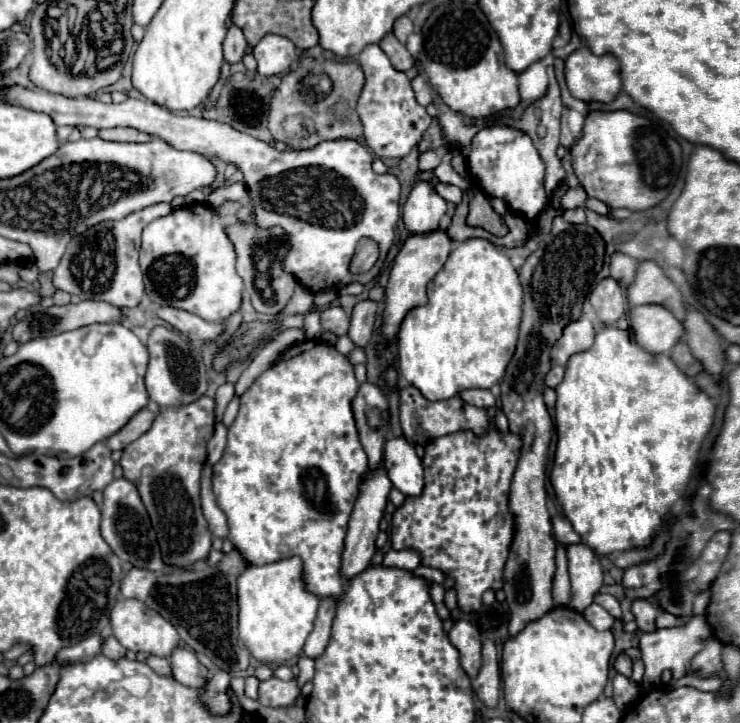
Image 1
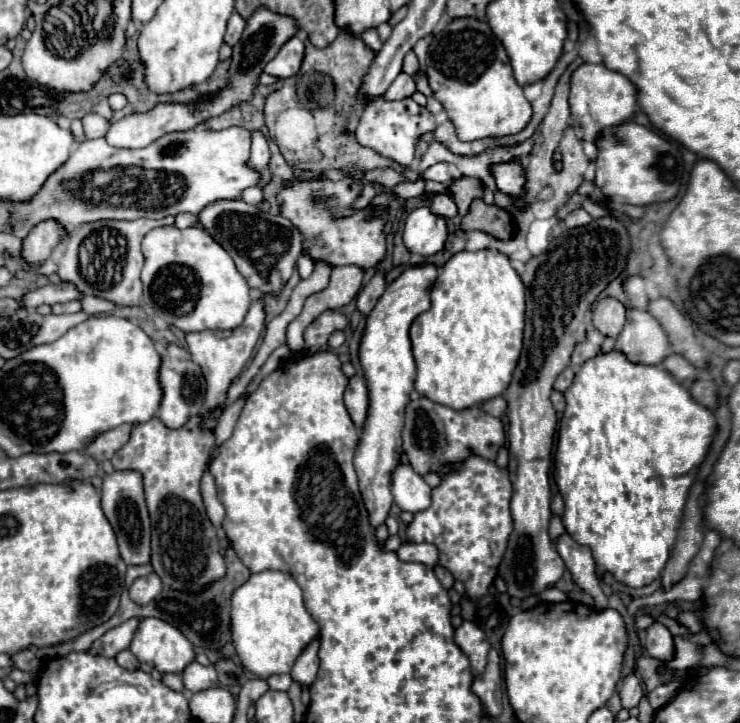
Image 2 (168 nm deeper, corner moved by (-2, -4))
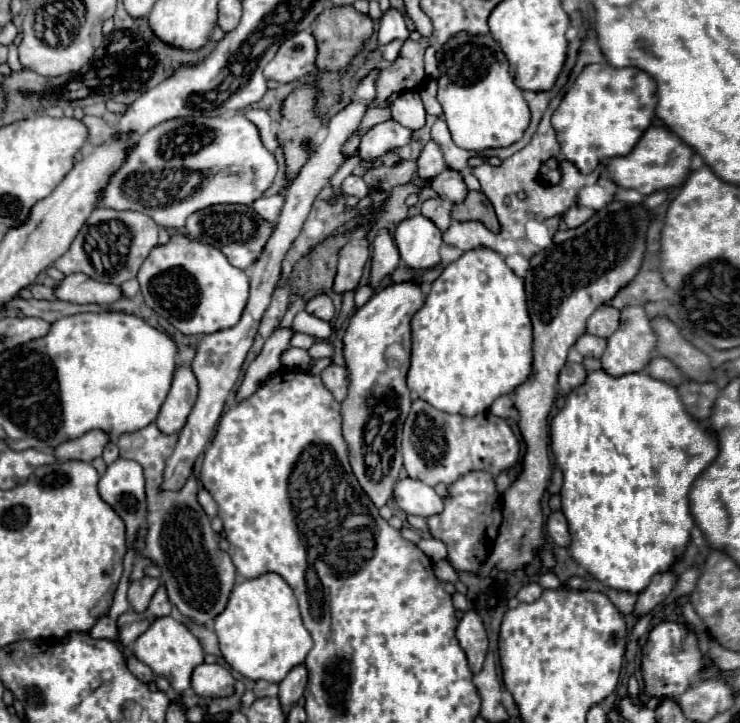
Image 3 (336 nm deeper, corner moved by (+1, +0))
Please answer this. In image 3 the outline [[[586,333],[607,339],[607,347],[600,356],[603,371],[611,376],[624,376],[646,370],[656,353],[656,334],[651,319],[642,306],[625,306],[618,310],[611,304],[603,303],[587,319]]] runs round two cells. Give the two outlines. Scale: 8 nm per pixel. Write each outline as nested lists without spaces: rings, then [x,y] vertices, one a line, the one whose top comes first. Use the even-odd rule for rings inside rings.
[[[603,303],[587,319],[586,333],[605,339],[609,338],[619,329],[620,314],[621,311],[611,304]]]
[[[625,306],[620,314],[619,329],[607,338],[607,347],[600,356],[603,371],[611,376],[624,376],[632,372],[646,370],[656,353],[656,334],[651,327],[651,319],[642,306]]]

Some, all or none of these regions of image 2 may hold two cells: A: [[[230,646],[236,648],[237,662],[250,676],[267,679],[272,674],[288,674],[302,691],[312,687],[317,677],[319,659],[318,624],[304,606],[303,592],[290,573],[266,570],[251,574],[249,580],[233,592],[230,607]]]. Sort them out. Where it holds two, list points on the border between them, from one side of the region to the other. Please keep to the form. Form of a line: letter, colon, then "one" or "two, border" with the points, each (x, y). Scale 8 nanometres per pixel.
A: two, border (316, 639), (297, 656), (291, 665), (290, 672)

